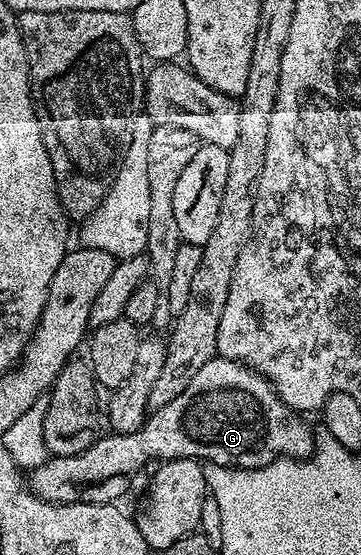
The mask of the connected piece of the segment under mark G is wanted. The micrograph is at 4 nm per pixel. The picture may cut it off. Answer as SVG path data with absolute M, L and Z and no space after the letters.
M214 357L191 377L191 385L187 385L175 401L156 408L138 431L126 435L105 433L83 453L46 458L46 463L39 464L30 475L28 472L27 486L45 503L113 503L128 489L129 478L143 470L152 459L196 459L202 464L243 469L262 467L282 457L303 460L313 454L315 431L301 419L304 418L277 396L277 390L258 371L233 359Z

